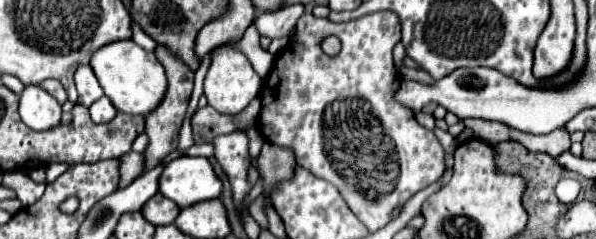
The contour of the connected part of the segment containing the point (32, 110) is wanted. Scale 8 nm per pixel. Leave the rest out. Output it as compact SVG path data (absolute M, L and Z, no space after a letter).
M28 85L20 95L20 117L34 131L50 131L60 125L62 107L38 85Z

